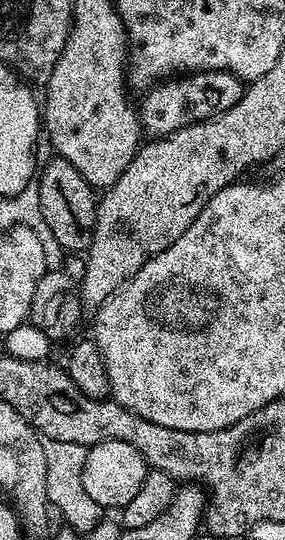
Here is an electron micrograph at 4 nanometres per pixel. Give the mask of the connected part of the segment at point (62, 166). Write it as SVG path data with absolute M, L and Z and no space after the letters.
M54 158L42 168L37 176L37 184L39 180L39 213L38 215L47 224L47 232L50 239L58 244L64 253L79 252L86 253L87 247L91 245L91 235L95 229L95 206L97 203L96 193L91 185L85 182L85 178L81 178L81 174L73 166L73 162L62 158Z

